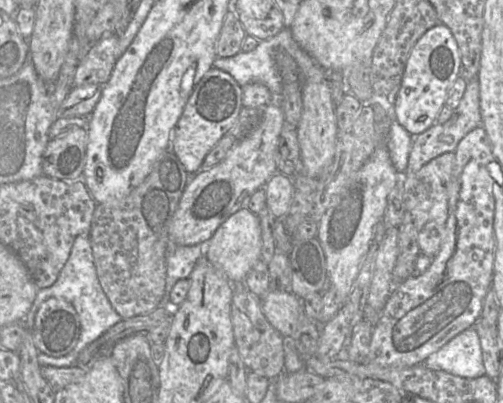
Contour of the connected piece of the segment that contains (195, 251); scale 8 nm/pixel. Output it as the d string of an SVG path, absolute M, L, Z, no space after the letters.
M169 242L167 250L167 275L165 293L159 307L177 310L178 306L170 301L170 294L176 282L189 278L198 259L205 255L208 242L192 246L177 246Z

